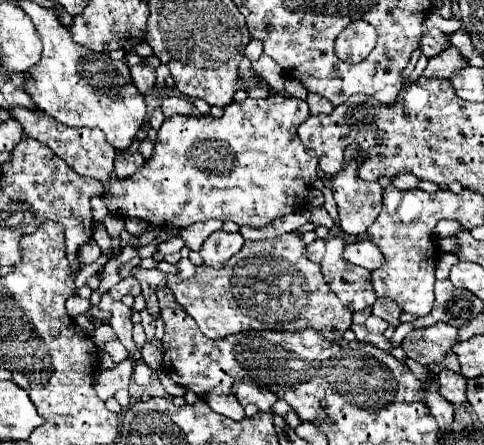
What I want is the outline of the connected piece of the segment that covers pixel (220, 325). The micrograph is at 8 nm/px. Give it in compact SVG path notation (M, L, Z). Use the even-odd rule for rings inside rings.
M285 233L265 241L245 241L243 249L223 269L215 271L199 265L189 279L169 273L165 279L179 305L211 339L223 339L231 333L251 329L299 331L311 327L321 331L325 339L339 341L351 327L351 311L331 293L321 267L305 257L305 245L297 233Z

